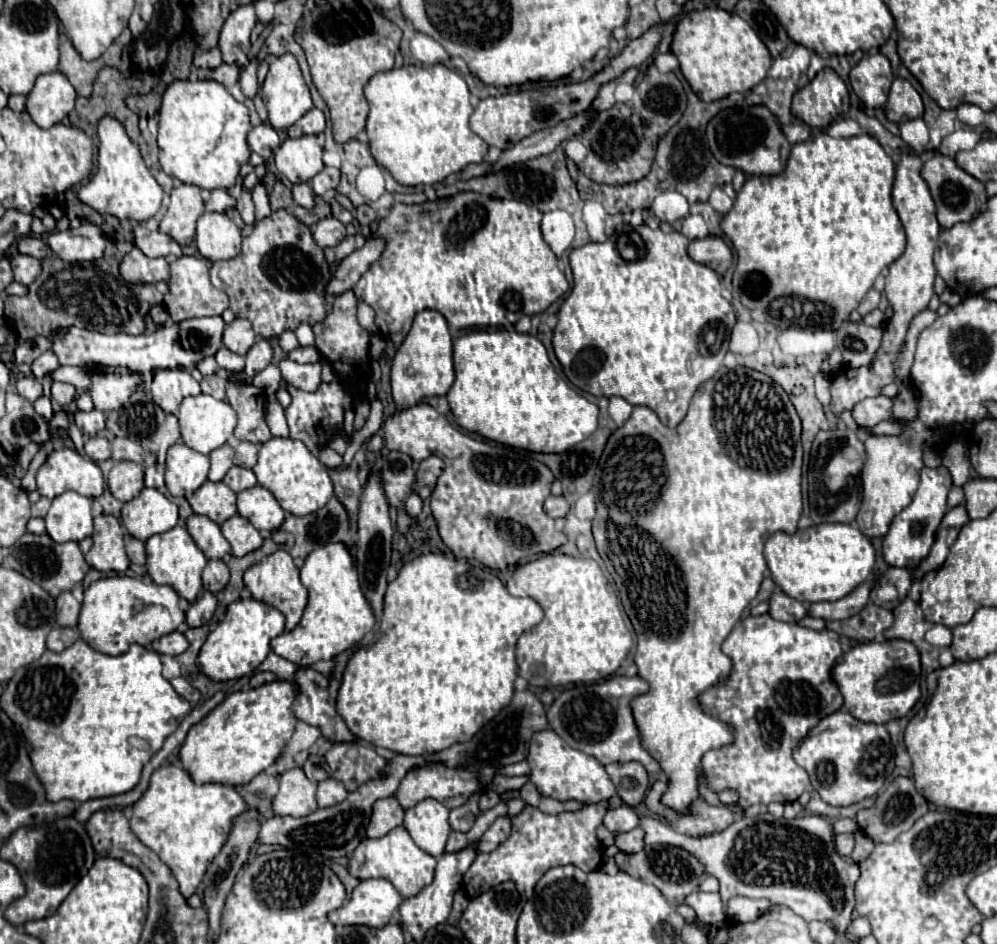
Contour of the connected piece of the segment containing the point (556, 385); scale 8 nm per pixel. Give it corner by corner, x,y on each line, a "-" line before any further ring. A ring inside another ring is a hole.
481,330
467,336
461,336
453,344
453,362
455,362
455,382
447,392
447,400
455,422
469,430
477,432
499,444
513,448
523,448
543,454
559,454
577,442
585,440
597,430
599,408
585,400
564,376
555,372
543,342
531,334
507,332
507,330

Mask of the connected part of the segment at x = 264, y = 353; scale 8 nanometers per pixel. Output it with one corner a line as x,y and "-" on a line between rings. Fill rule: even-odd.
259,340
249,352
247,352
247,364
245,364
245,374
255,376
259,374
273,358
273,348
267,340

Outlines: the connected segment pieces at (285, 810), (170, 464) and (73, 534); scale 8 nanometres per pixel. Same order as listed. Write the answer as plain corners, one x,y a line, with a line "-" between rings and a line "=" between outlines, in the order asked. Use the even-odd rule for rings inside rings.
293,768
281,774
279,792
273,798
275,816
293,816
301,818
317,810
317,784
311,782
303,768
=
175,444
167,452
165,484
171,496
191,496
207,482
209,456
199,454
185,444
=
63,492
57,496
45,516
47,534
63,542
81,542
93,534
91,498
77,492

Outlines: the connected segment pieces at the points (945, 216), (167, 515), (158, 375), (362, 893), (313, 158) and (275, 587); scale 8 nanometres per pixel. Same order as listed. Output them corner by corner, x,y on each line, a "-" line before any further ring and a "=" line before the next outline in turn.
935,154
935,156
931,156
923,164
921,176
923,176
923,180
927,182
927,186
931,190
933,202
937,206
937,220
939,220
941,228
947,230
953,224
971,222
971,220
975,220
979,216
979,212
981,212
981,198
973,190
973,186
979,184
979,182
975,178
971,178
971,174
967,174
965,170
961,170
955,164
955,160
951,160
949,156
943,156
943,154
=
145,488
137,498
125,502
121,510
121,522
127,532
143,542
153,534
171,530
177,520
177,506
153,488
=
157,370
151,384
151,396
157,406
169,414
177,414
179,404
187,396
201,394
199,382
187,370
=
385,878
363,880
351,894
351,900
329,914
329,920
337,926
369,926
383,928
393,920
395,910
403,902
403,896
=
317,136
287,138
279,150
275,150
277,170
293,184
303,184
323,170
323,148
317,144
=
277,550
277,552
273,552
271,556
267,556
265,560
253,564
253,566
245,572
243,580
245,580
245,586
251,590
251,594
253,594
255,600
261,600
261,602
265,602
265,604
271,604
271,606
275,606
279,612
285,614
285,618
287,618
285,628
287,628
287,630
293,630
293,628
299,624
299,620
301,620
301,616
303,616
305,608
307,608
309,594
307,594
307,588
305,588
305,586
301,584
301,580
299,580
299,568
293,564
293,558
291,558
289,552

